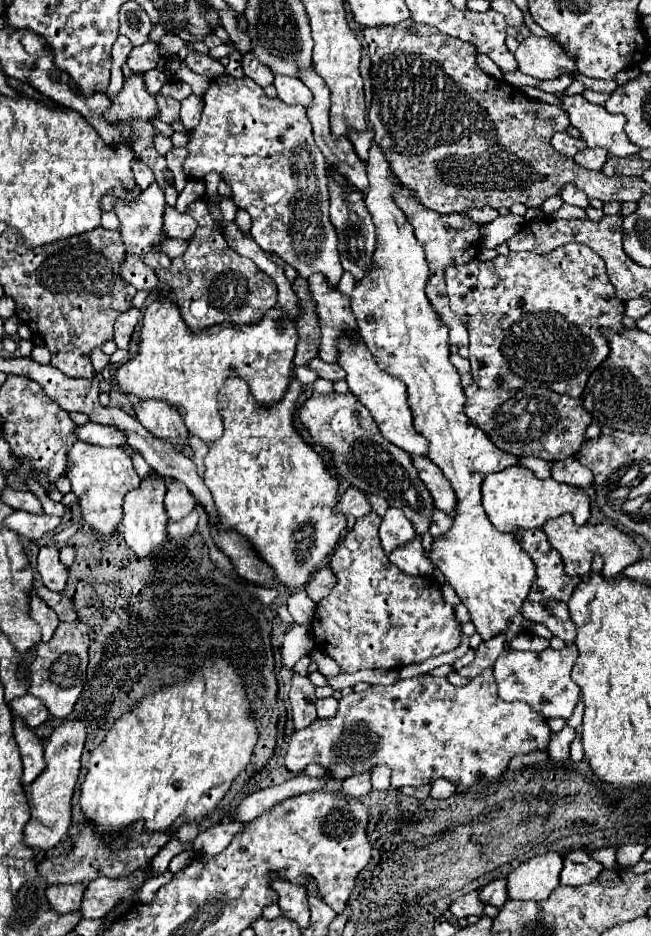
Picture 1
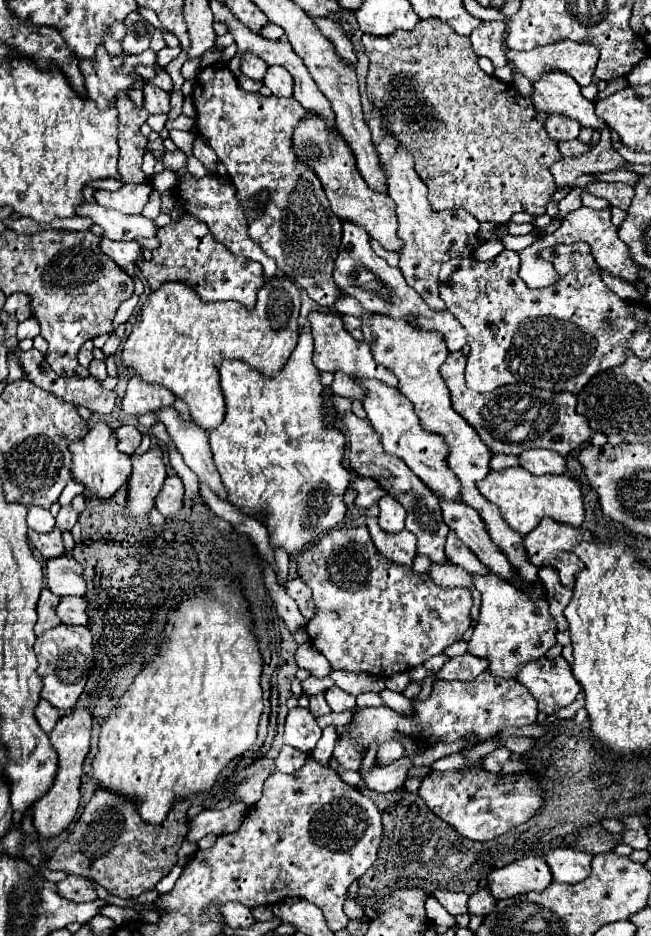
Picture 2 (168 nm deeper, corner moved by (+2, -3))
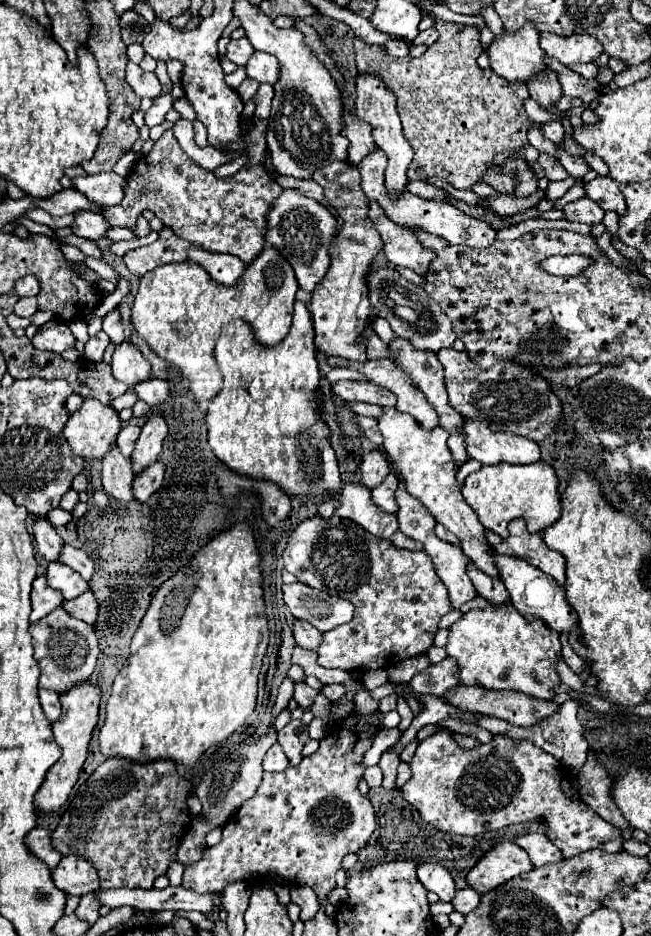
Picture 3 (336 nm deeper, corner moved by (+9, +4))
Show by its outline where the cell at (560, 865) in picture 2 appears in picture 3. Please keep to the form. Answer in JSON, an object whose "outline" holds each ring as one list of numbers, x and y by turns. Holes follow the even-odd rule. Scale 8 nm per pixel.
{"outline":[[530,833,516,839,516,845,524,849,532,861,534,867,542,867,546,863,562,861,562,853,544,833]]}

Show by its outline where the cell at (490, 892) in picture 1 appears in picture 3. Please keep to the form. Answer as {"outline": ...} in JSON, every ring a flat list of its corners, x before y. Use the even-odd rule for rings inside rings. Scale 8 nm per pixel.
{"outline":[[466,887,466,889,456,891,456,895,452,899,454,909,458,913,462,913,462,915,468,915,470,911,474,911,478,907,478,903,480,903,480,895,472,887]]}

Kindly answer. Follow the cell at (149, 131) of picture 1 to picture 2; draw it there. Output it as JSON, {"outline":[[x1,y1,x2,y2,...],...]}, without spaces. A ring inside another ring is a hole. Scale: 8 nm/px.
{"outline":[[125,94,125,98,117,98,117,110,119,110,119,148,121,148,121,154,119,154,119,174,125,182,149,182,149,176,141,170,141,164,143,164,143,154,145,154,145,148,147,148,147,138,141,134,141,124,149,118,147,110,143,108,137,108,135,102]]}

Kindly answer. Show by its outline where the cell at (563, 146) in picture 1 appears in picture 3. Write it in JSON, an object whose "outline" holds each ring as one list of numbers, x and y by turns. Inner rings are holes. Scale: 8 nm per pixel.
{"outline":[[542,71,538,75,534,75,528,83,528,93,534,101,538,101,540,107,556,107,560,95,562,95,562,87,558,81,558,73,556,71]]}

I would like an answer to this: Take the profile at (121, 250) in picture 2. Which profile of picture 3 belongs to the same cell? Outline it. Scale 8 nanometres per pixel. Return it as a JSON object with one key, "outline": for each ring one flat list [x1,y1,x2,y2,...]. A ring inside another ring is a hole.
{"outline":[[76,211,74,213,74,223,70,225,72,233,78,237,88,237,92,241,106,237,108,223,100,213,94,211]]}

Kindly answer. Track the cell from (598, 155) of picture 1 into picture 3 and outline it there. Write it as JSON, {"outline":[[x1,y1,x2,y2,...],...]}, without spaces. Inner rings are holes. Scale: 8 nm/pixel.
{"outline":[[556,119,554,121,548,121,548,123,542,123,542,131,554,143,562,143,562,139,564,139,564,127]]}

